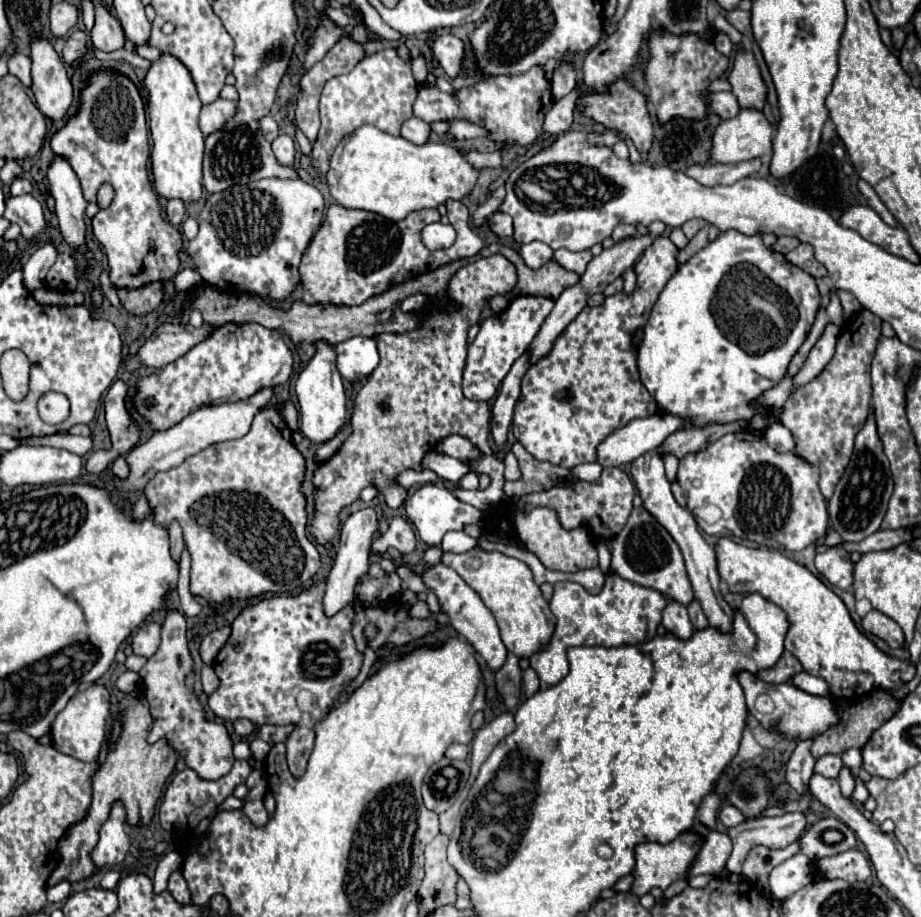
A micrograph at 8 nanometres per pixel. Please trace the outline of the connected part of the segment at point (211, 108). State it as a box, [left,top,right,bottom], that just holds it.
[200,99,238,135]

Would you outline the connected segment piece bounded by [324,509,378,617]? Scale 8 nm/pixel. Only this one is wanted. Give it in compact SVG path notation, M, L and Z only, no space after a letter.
M362 509L358 513L352 513L348 521L342 525L340 535L340 547L334 559L334 565L326 577L326 591L324 591L324 613L326 617L334 617L338 611L348 607L356 601L356 585L362 575L368 573L368 549L372 545L372 535L378 527L378 517L374 509Z

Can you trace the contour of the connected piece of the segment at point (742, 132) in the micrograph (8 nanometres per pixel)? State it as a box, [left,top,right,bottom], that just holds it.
[710,109,774,163]

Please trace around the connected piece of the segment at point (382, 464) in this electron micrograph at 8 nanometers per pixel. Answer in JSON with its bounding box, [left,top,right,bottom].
[312,255,516,543]

